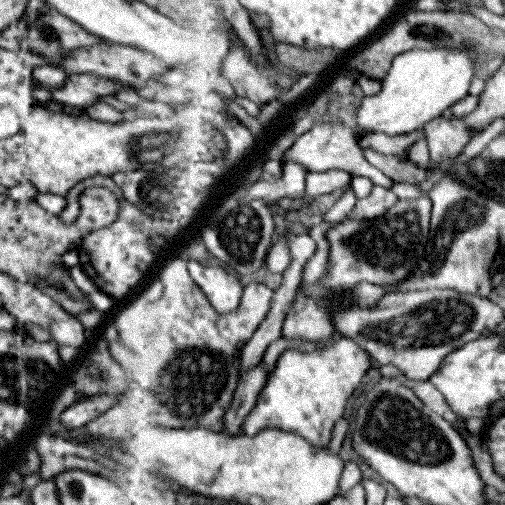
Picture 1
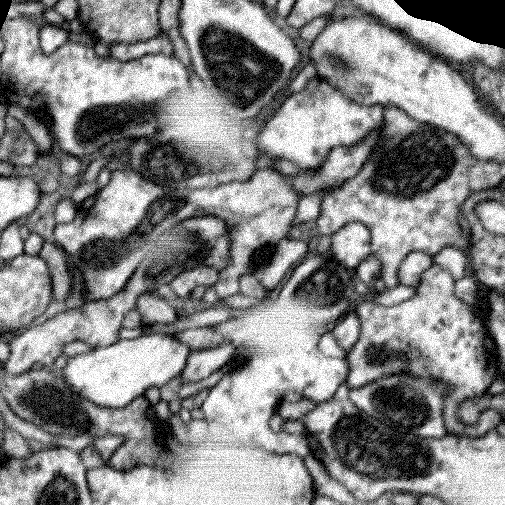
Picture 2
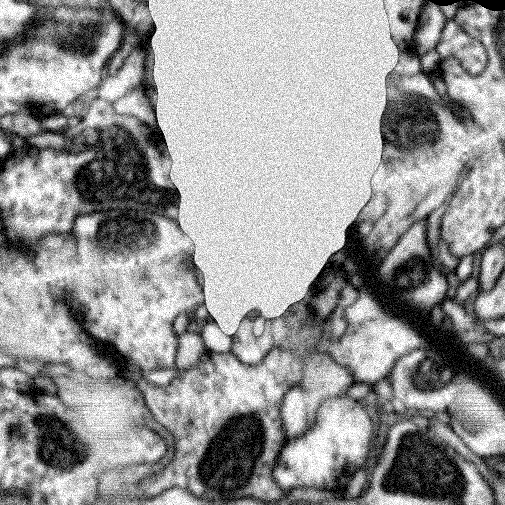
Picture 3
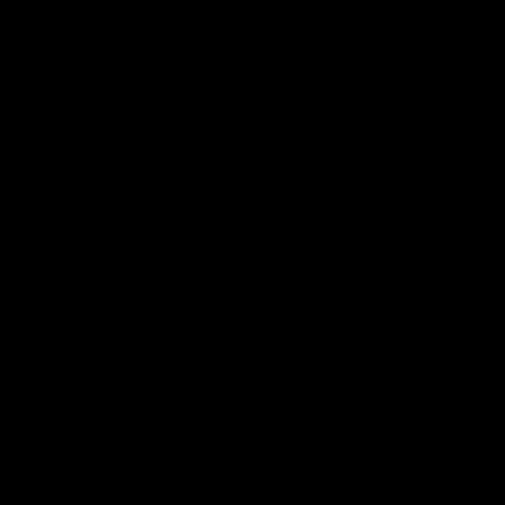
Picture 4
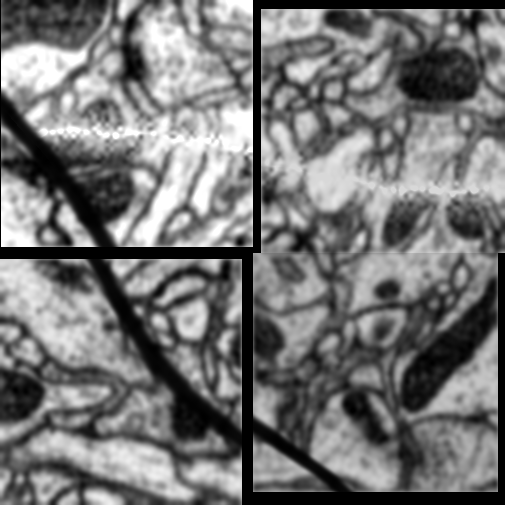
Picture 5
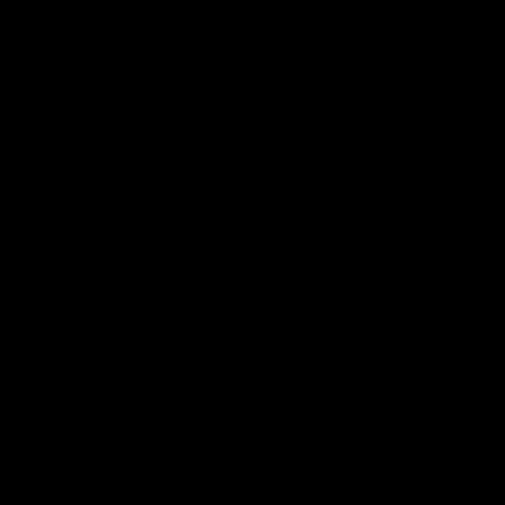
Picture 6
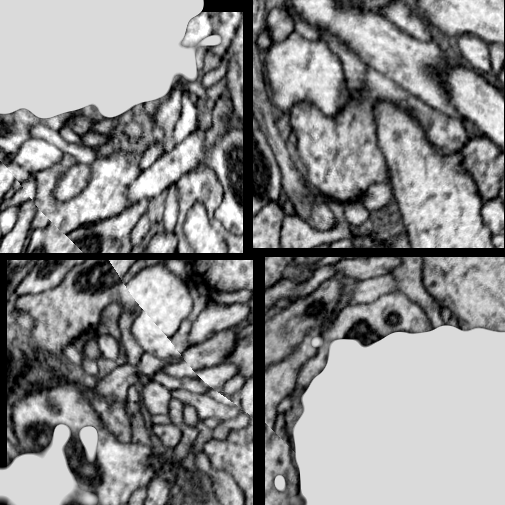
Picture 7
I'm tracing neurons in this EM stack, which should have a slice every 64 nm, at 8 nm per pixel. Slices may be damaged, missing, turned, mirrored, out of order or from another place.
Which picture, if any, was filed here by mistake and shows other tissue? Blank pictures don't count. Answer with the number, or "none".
none

